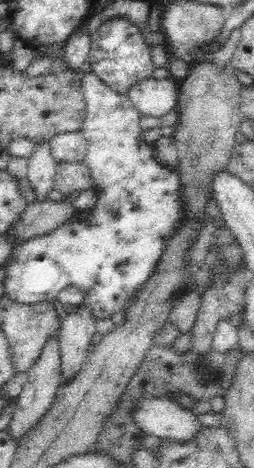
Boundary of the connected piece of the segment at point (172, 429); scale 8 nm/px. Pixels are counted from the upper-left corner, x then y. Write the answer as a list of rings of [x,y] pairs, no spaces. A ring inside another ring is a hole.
[[[142,397],[132,409],[132,420],[146,435],[158,436],[166,440],[186,442],[203,427],[196,414],[186,409],[186,402],[168,397]]]

